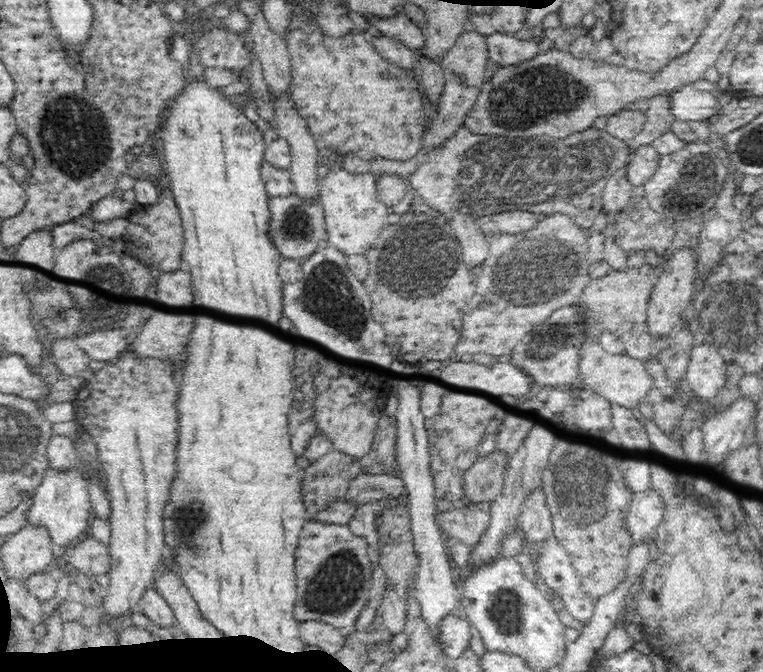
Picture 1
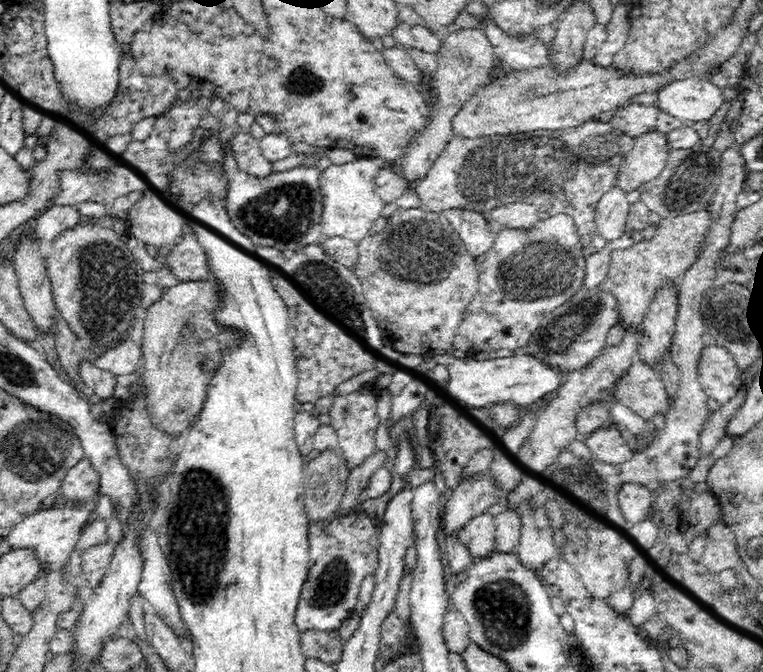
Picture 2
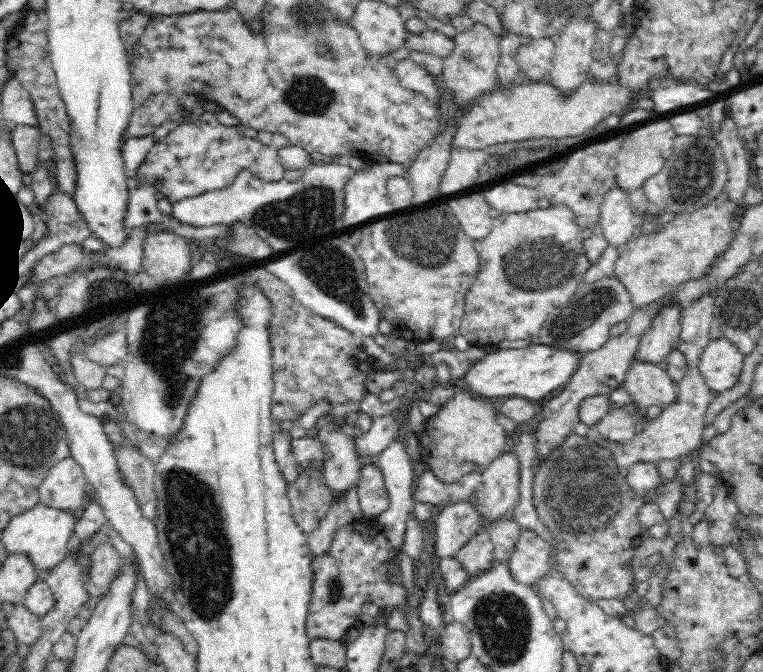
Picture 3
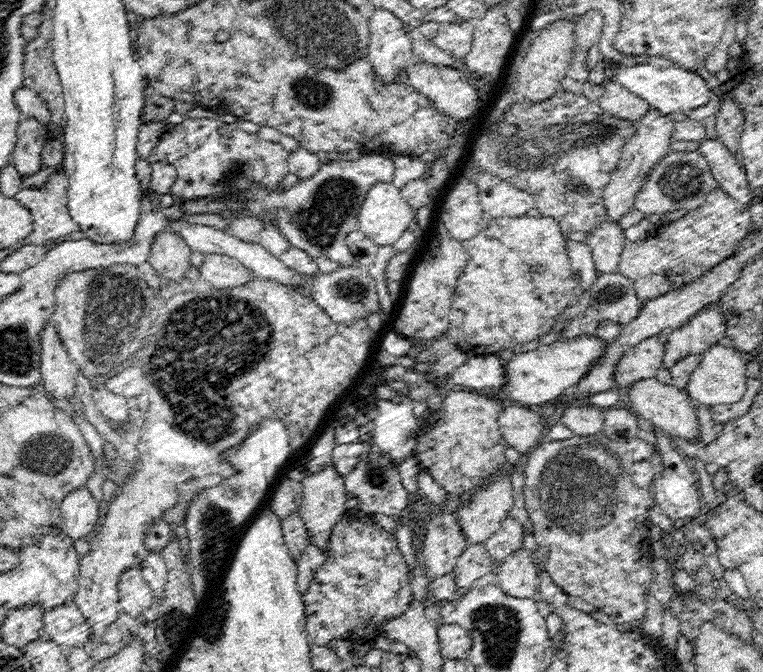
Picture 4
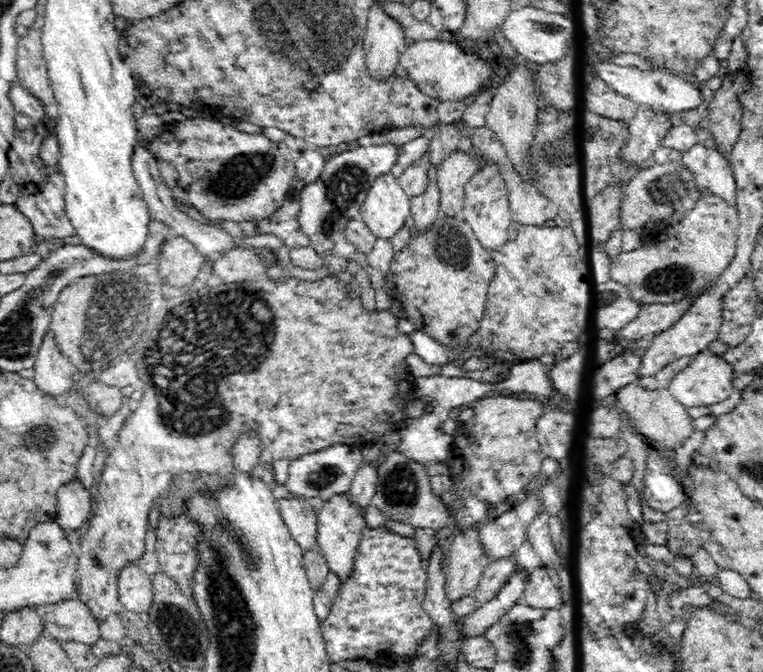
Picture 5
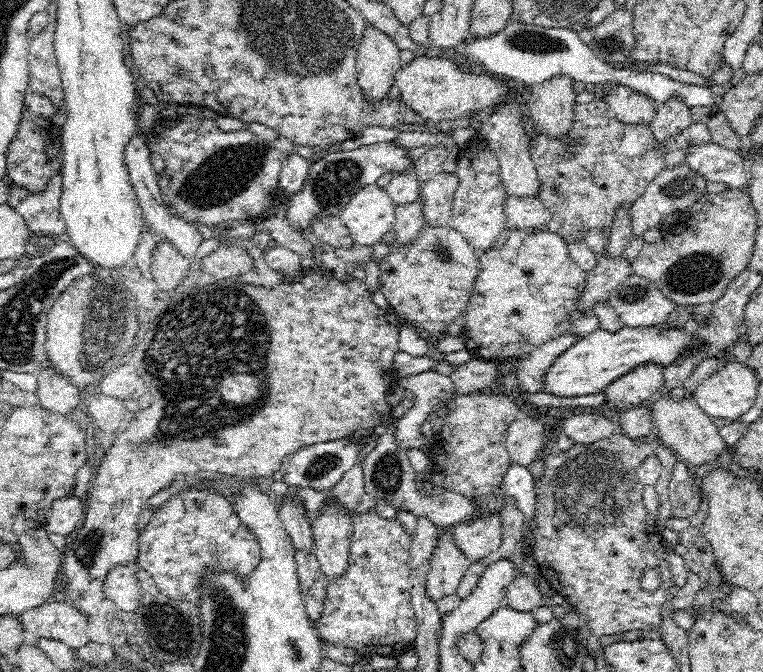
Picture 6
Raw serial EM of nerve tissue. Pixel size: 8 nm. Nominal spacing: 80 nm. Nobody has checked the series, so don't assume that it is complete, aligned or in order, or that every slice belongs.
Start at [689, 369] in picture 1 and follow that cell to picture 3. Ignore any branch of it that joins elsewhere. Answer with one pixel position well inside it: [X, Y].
[720, 365]

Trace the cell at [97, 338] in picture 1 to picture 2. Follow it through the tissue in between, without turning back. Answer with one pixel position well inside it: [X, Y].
[120, 362]

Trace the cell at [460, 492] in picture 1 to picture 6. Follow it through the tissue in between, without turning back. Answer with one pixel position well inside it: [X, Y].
[470, 452]

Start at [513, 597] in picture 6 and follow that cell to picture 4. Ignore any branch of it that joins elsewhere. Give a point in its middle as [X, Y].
[519, 574]

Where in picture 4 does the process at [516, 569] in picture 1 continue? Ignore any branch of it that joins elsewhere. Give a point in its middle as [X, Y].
[511, 646]

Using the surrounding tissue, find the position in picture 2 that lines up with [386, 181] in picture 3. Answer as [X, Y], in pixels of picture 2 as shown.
[374, 176]

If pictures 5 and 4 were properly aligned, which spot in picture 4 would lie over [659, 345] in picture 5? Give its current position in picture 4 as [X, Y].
[675, 341]

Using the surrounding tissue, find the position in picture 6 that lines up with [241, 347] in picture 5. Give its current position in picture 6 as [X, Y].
[234, 344]

